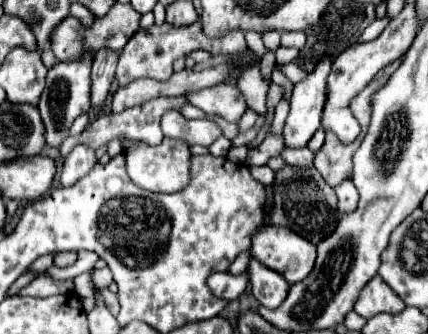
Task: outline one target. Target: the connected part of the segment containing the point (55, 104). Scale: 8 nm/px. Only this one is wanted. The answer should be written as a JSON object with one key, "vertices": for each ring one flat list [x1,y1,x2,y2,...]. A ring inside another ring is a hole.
{"vertices":[[84,54,78,62,58,62,46,76,46,88,38,102,38,110,42,114,46,126,46,144,52,148,60,148,68,138,68,130,72,122,90,110,90,66,92,56]]}

